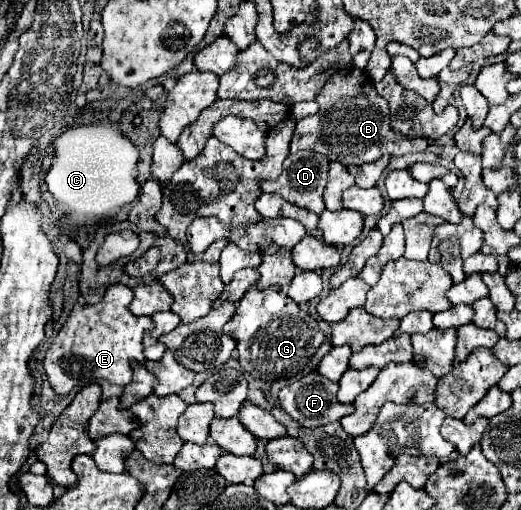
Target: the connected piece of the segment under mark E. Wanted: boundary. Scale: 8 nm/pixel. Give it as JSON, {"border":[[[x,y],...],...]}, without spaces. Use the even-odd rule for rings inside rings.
{"border":[[[110,284],[102,302],[94,306],[76,304],[72,308],[42,362],[50,386],[58,396],[68,396],[74,386],[86,386],[94,380],[108,380],[110,384],[126,386],[132,380],[130,362],[146,362],[142,354],[142,334],[144,330],[154,328],[154,320],[150,316],[134,316],[128,310],[132,298],[134,292],[128,286]]]}

